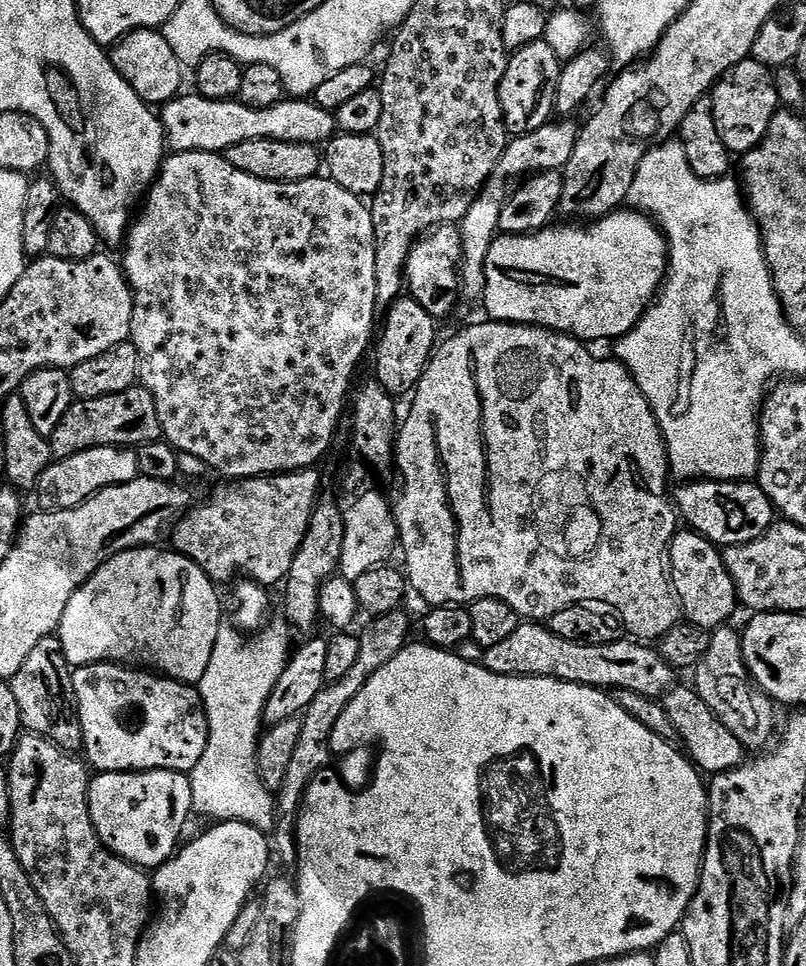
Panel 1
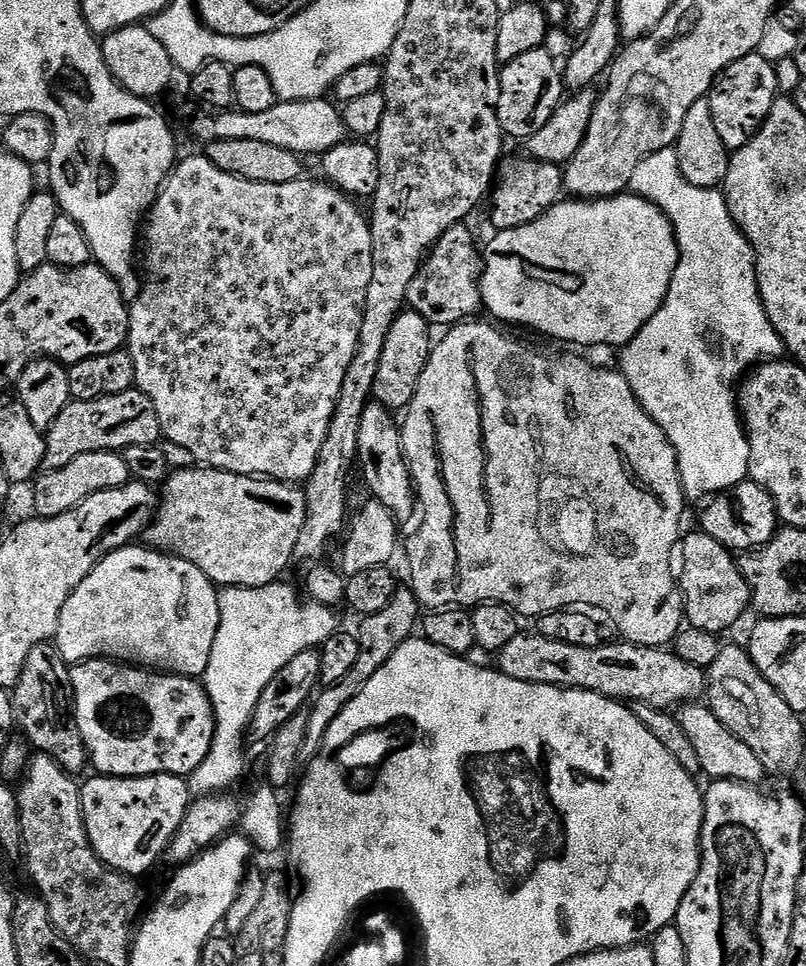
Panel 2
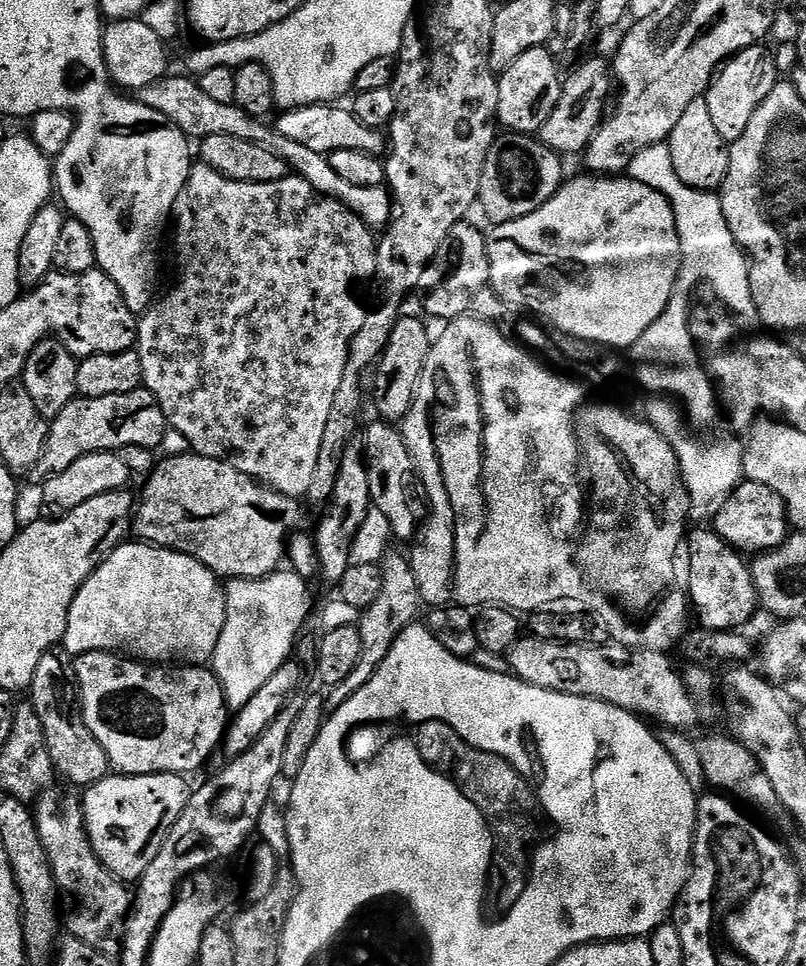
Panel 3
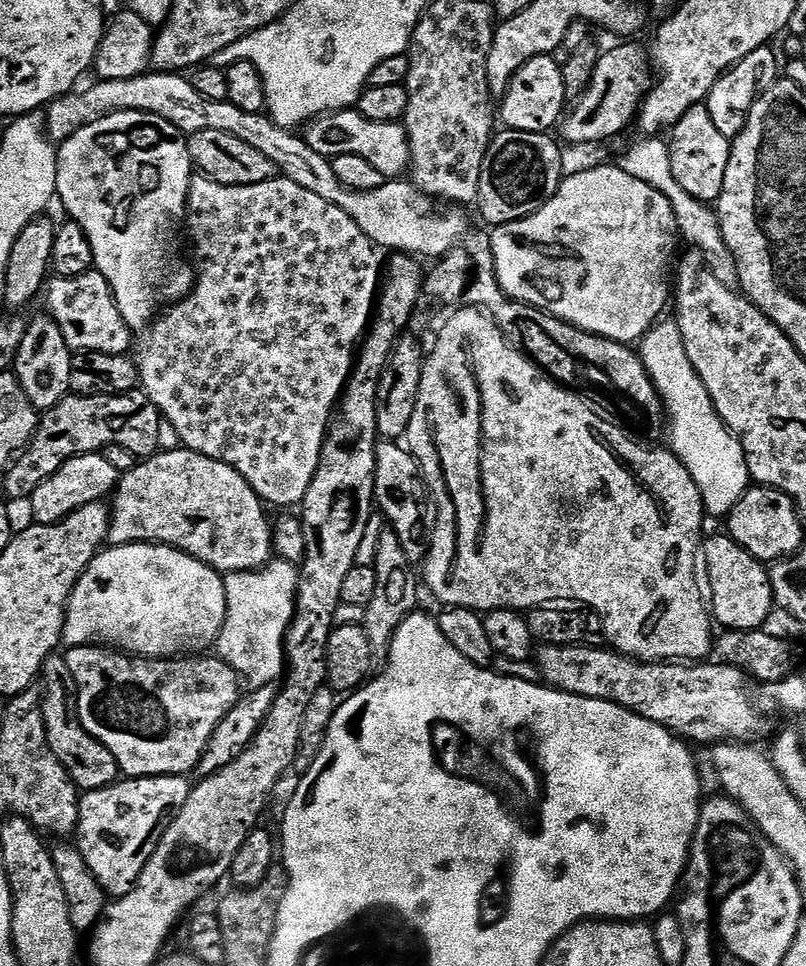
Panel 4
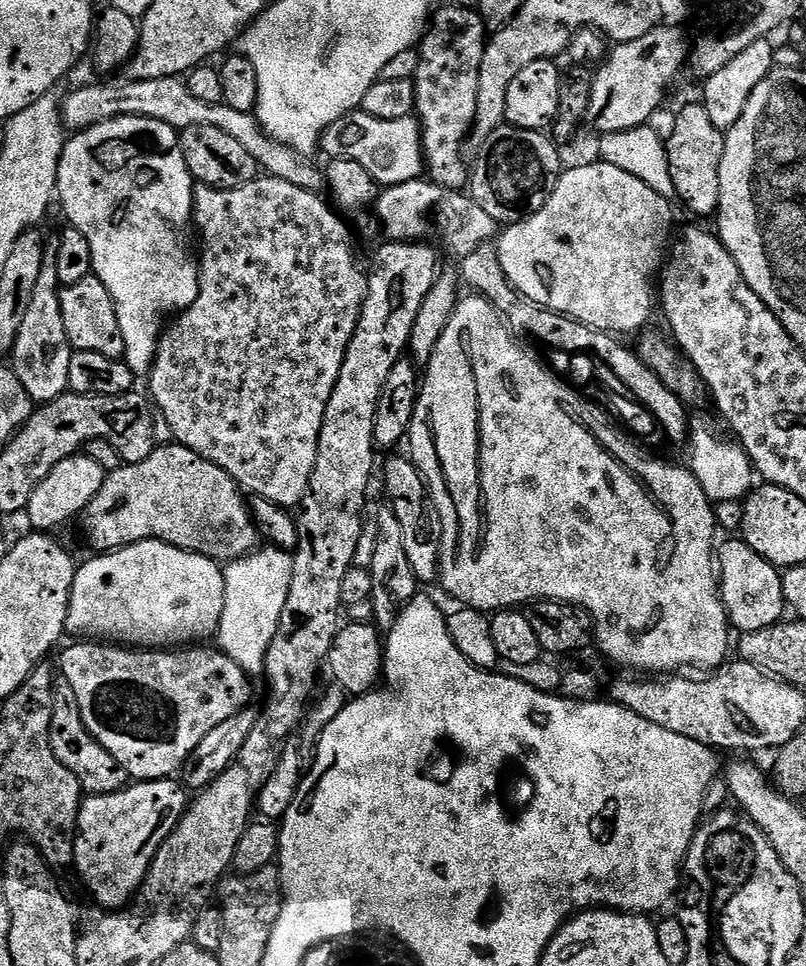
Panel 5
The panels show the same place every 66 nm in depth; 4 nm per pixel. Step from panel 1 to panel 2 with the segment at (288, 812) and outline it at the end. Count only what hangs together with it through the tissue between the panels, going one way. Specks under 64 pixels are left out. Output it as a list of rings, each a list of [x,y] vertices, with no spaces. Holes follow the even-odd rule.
[[[400,586],[397,587],[390,606],[385,606],[384,609],[363,617],[359,621],[361,624],[360,632],[358,631],[360,641],[358,662],[354,662],[354,670],[350,670],[350,674],[346,674],[346,678],[342,678],[342,682],[327,685],[311,701],[303,757],[311,758],[321,755],[326,730],[330,730],[330,722],[334,722],[334,718],[338,718],[338,714],[342,714],[344,707],[360,693],[362,686],[366,686],[366,682],[370,682],[370,678],[374,678],[374,674],[378,674],[378,670],[382,670],[382,666],[386,666],[386,662],[390,662],[390,654],[394,654],[394,650],[398,650],[398,646],[402,646],[402,642],[413,639],[415,632],[412,631],[415,628],[417,631],[421,620],[422,605],[420,599],[411,587]]]

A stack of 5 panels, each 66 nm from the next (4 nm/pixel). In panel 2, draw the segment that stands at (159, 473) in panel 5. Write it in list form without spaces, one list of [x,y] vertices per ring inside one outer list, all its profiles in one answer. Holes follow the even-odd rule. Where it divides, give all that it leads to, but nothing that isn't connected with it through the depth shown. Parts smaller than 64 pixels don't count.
[[[193,466],[190,468],[177,468],[164,480],[162,484],[162,495],[158,500],[156,517],[152,525],[146,529],[142,540],[147,547],[156,549],[157,552],[167,552],[173,556],[179,556],[181,560],[188,560],[198,570],[202,570],[211,578],[213,584],[224,588],[256,588],[264,587],[267,584],[279,581],[284,571],[294,564],[292,555],[294,546],[298,546],[298,534],[302,534],[302,526],[306,522],[307,495],[305,489],[300,486],[293,486],[283,480],[270,480],[262,476],[239,476],[233,472],[227,472],[221,468],[210,468],[207,466]]]

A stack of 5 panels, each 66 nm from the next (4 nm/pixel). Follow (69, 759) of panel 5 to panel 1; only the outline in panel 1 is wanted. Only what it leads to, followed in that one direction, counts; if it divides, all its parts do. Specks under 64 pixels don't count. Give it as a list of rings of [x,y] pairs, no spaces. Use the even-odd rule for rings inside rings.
[[[51,635],[42,638],[42,642],[34,646],[34,650],[26,657],[22,670],[18,670],[10,683],[14,690],[14,699],[18,701],[21,725],[31,735],[42,736],[64,751],[76,754],[81,751],[84,740],[79,710],[76,709],[73,671],[72,665],[64,656],[59,639]]]

